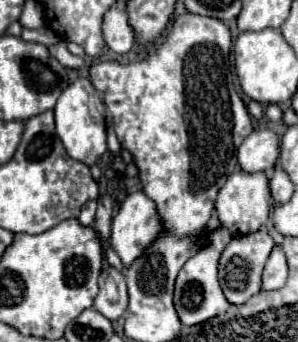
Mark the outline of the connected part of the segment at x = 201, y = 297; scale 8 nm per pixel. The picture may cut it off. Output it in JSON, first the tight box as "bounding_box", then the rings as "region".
{"bounding_box":[174,228,232,326],"region":[[[218,228],[212,232],[210,236],[210,246],[202,248],[198,254],[194,254],[180,270],[178,278],[176,278],[176,290],[174,290],[174,306],[176,312],[182,320],[184,326],[194,326],[194,324],[202,324],[214,316],[220,316],[222,312],[228,310],[228,302],[222,294],[220,282],[218,282],[218,258],[220,252],[226,248],[226,244],[232,240],[232,234],[228,228]]]}

